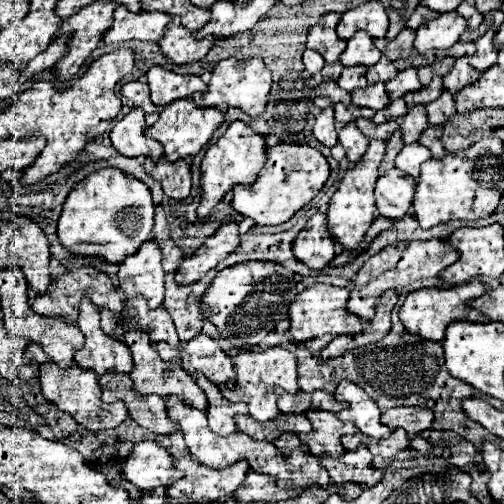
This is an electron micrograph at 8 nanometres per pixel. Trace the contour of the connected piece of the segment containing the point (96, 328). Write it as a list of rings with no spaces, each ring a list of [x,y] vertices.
[[[84,296],[80,304],[78,328],[86,338],[84,346],[74,354],[74,360],[80,368],[94,370],[98,376],[106,372],[132,370],[130,348],[122,340],[104,334],[104,330],[100,328],[100,310],[92,304],[88,296]]]

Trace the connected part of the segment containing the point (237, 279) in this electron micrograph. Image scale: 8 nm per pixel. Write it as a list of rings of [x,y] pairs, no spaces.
[[[240,262],[228,266],[216,274],[210,288],[202,296],[204,316],[208,316],[222,336],[240,334],[252,336],[252,346],[276,328],[276,324],[288,316],[288,308],[296,298],[294,274],[276,262]]]

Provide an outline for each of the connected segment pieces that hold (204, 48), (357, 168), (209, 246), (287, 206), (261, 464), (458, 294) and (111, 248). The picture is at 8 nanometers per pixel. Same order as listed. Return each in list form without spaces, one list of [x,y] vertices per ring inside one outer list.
[[[172,16],[172,20],[166,26],[164,38],[158,42],[162,52],[174,62],[174,64],[188,64],[202,60],[212,44],[216,42],[214,36],[206,36],[202,40],[196,40],[192,30],[184,28],[178,20],[178,16]]]
[[[370,140],[366,154],[350,170],[346,170],[344,178],[338,184],[338,190],[330,198],[330,208],[326,214],[328,226],[332,232],[332,238],[336,242],[340,242],[346,250],[358,248],[362,236],[366,234],[366,230],[370,228],[370,224],[374,220],[374,182],[380,176],[378,166],[382,162],[384,148],[386,148],[384,140]]]
[[[224,222],[218,232],[206,238],[206,242],[190,256],[184,258],[180,268],[176,270],[178,284],[198,282],[210,268],[216,268],[220,260],[224,260],[230,252],[234,252],[240,244],[240,232],[236,222]]]
[[[310,148],[308,158],[304,164],[300,164],[302,168],[292,170],[292,174],[284,180],[278,182],[278,186],[266,186],[264,180],[256,180],[252,186],[244,186],[244,184],[236,184],[232,188],[232,206],[236,212],[250,216],[256,224],[282,224],[288,218],[294,216],[294,212],[298,212],[302,206],[306,206],[324,186],[324,182],[330,176],[330,166],[328,160],[322,156],[322,152],[318,152],[316,148]]]
[[[168,396],[166,398],[166,410],[168,410],[168,416],[172,420],[178,422],[182,434],[184,434],[184,440],[186,440],[186,446],[190,450],[190,454],[206,464],[206,466],[212,466],[212,468],[224,468],[228,464],[234,464],[236,460],[248,460],[250,468],[254,472],[262,472],[262,474],[268,474],[272,478],[290,478],[288,470],[286,470],[286,462],[284,462],[284,456],[282,452],[272,444],[272,442],[260,442],[260,440],[252,440],[248,434],[236,430],[232,432],[230,436],[218,436],[214,434],[210,428],[208,428],[208,422],[206,422],[206,414],[198,408],[192,408],[192,406],[186,406],[182,404],[176,396]]]
[[[478,280],[474,282],[466,282],[466,284],[458,284],[458,286],[450,286],[450,288],[420,288],[420,290],[412,290],[410,294],[406,294],[406,300],[400,308],[400,320],[406,326],[408,332],[418,334],[420,338],[426,340],[436,340],[442,342],[444,340],[444,332],[446,326],[450,322],[456,320],[468,320],[468,322],[484,322],[486,316],[476,312],[474,308],[468,306],[468,300],[478,298],[486,292],[486,286]]]
[[[108,166],[88,174],[72,188],[58,218],[58,238],[62,246],[74,254],[122,262],[126,256],[138,252],[142,242],[150,238],[152,226],[154,202],[148,186],[142,180]]]

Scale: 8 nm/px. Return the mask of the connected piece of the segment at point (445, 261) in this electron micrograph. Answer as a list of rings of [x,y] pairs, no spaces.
[[[432,238],[426,242],[404,240],[404,242],[390,244],[390,246],[382,248],[378,254],[374,254],[370,260],[366,260],[364,266],[358,270],[356,280],[354,280],[356,288],[352,290],[346,308],[348,308],[348,312],[352,312],[368,322],[376,316],[376,300],[380,298],[382,292],[386,292],[388,288],[400,290],[400,288],[412,284],[414,280],[438,276],[444,268],[448,268],[456,260],[458,260],[458,250],[452,248],[452,244],[448,240],[440,240],[440,238]]]

